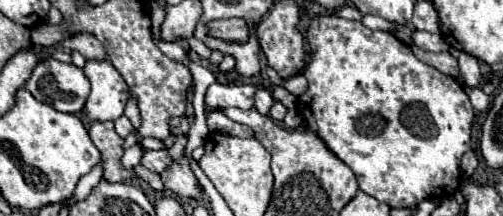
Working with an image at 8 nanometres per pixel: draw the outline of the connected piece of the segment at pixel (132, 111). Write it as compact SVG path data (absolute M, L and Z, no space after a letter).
M131 95L125 106L124 114L130 119L135 131L137 131L137 129L139 129L139 127L141 125L141 116L139 113L137 101Z

